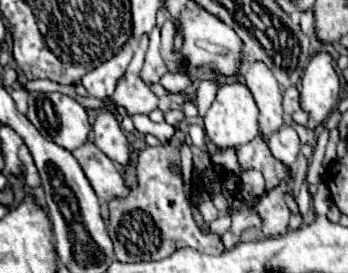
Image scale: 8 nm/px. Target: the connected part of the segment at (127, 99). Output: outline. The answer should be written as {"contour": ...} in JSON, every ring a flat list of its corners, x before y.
{"contour":[[146,39,140,41,140,49,134,53,126,73,118,79,114,95,110,97,118,107,124,107,128,115,148,115,152,109,158,107,158,97,150,91,150,87,138,77,146,53]]}

